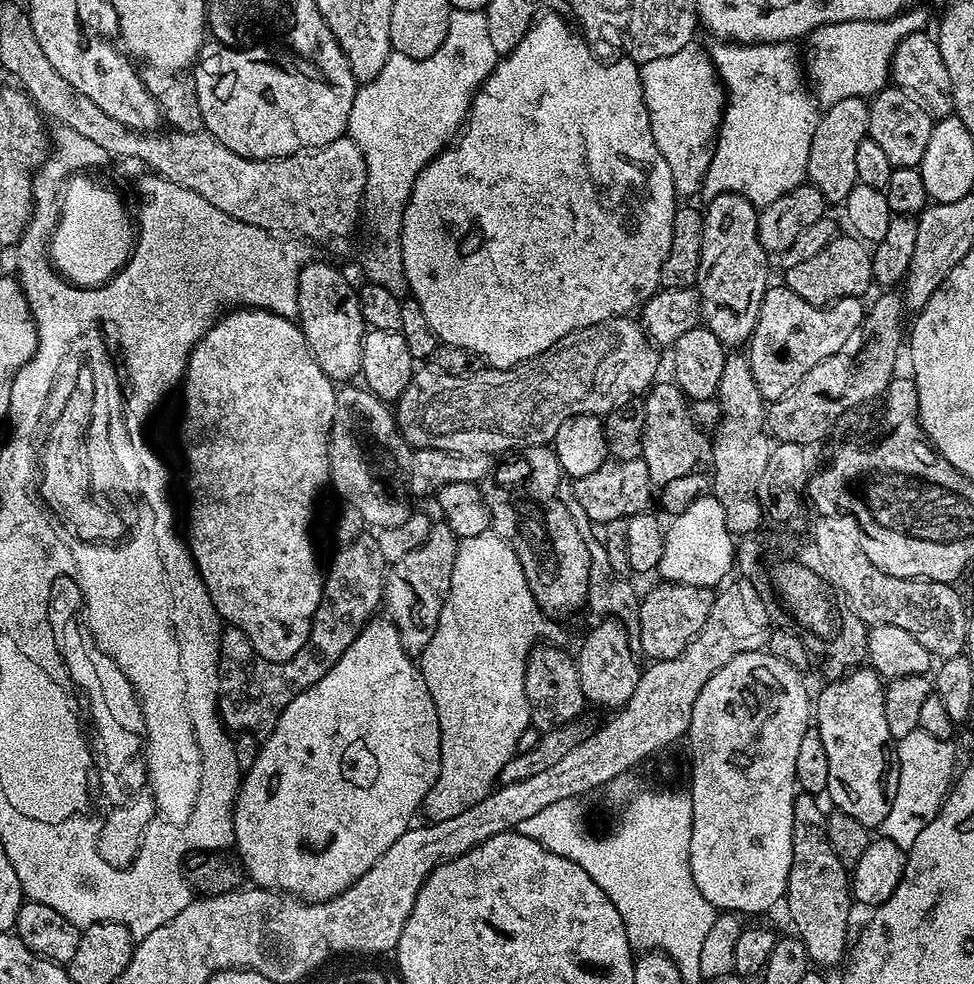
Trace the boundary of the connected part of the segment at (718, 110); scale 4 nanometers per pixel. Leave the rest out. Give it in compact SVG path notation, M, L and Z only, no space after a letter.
M695 43L682 46L678 54L666 54L654 58L642 65L644 81L644 98L650 105L652 133L654 142L666 158L666 166L670 166L670 174L674 178L677 197L692 196L704 187L706 170L710 170L712 155L716 149L716 137L720 135L720 121L726 107L726 93L720 82L720 75L712 65L712 57L707 51L696 48Z

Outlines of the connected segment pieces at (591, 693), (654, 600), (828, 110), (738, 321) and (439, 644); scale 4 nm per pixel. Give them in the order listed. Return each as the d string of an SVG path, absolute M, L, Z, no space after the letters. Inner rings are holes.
M600 618L595 623L597 624L589 630L588 637L580 648L580 656L575 657L580 689L589 701L600 700L602 707L619 710L634 694L642 668L641 665L636 665L637 653L634 651L633 637L632 640L628 637L628 632L624 629L627 627L619 619Z
M667 582L657 583L657 588L652 588L648 593L643 593L640 600L640 614L638 625L640 624L640 640L638 636L638 648L641 653L645 652L649 661L669 660L678 654L694 639L702 630L706 618L712 609L712 603L717 598L717 593L710 588L702 586L690 586L689 584L669 584Z
M842 98L842 102L827 105L816 124L806 180L824 195L829 205L847 201L850 190L858 182L854 157L858 142L865 140L868 134L868 106L869 101L864 98Z
M731 194L713 196L709 204L712 205L704 212L702 250L694 285L700 297L702 324L725 346L744 346L752 339L760 307L770 287L770 256L758 238L757 205Z
M492 530L478 534L477 537L466 537L459 541L456 549L454 570L450 578L450 590L448 591L448 597L444 599L444 605L438 618L438 626L434 630L434 638L430 638L426 650L419 653L418 656L420 674L426 682L428 693L436 707L438 726L440 727L438 771L435 773L432 787L429 788L428 793L424 796L422 803L422 812L429 816L427 817L429 821L435 822L446 818L454 818L458 814L465 812L470 806L478 803L483 796L487 796L489 792L493 791L494 785L500 780L500 772L506 766L506 762L511 760L517 751L516 743L520 740L520 732L528 724L528 716L530 720L530 703L527 692L524 689L529 654L541 642L559 641L560 628L556 624L559 623L555 619L549 618L538 606L538 602L526 582L526 574L522 574L522 566L514 554L514 550L508 545L508 541L503 540Z

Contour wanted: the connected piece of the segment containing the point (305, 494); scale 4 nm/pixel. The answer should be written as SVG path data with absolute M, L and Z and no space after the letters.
M238 308L228 310L217 319L216 323L208 329L208 333L198 341L196 349L188 357L188 367L184 373L182 389L184 388L184 452L188 455L188 492L192 495L192 521L188 524L188 536L186 535L186 544L191 549L191 554L196 560L196 564L206 581L209 590L209 596L213 605L220 616L221 621L227 622L233 628L241 628L246 634L246 638L254 646L254 650L264 660L269 660L275 664L284 664L288 660L293 660L302 650L302 646L308 643L308 635L312 633L312 618L315 616L320 600L324 597L324 576L322 575L322 564L316 561L316 548L312 545L312 507L316 504L316 495L320 492L323 484L327 485L330 480L330 457L328 455L328 446L334 436L334 427L332 423L336 420L336 388L337 385L318 366L314 354L304 337L304 331L295 319L287 316L280 316L277 312L268 312L264 308Z

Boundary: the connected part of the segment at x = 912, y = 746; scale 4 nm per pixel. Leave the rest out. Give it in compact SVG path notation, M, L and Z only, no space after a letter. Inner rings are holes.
M918 727L895 745L896 792L894 788L888 813L879 826L883 839L894 842L899 848L910 849L914 846L914 838L918 838L918 834L922 834L922 830L926 830L926 826L938 814L944 805L944 797L953 787L954 773L957 771L956 752L950 744L947 739L935 737Z

